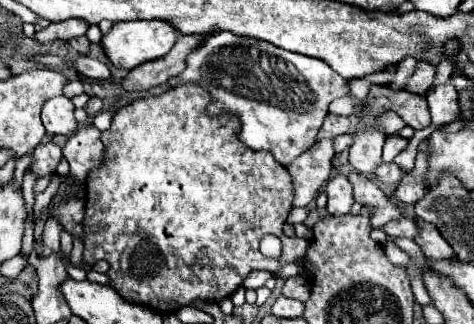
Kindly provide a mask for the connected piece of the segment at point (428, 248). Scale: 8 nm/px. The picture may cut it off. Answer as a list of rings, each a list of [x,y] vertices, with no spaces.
[[[416,218],[416,222],[418,222],[418,228],[422,230],[422,234],[418,234],[418,238],[414,238],[414,242],[422,248],[426,258],[432,258],[432,260],[438,258],[440,260],[440,258],[454,256],[452,246],[440,236],[440,232],[432,224],[424,222],[422,218]]]

